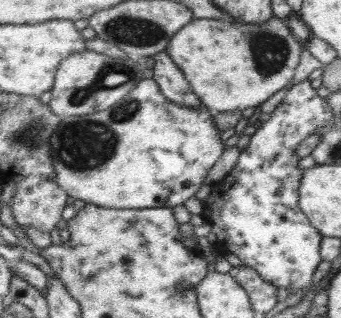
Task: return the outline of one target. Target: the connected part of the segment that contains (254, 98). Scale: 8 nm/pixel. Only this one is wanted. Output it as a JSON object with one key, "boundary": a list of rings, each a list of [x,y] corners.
{"boundary":[[[274,16],[263,24],[193,18],[171,37],[166,51],[208,110],[229,112],[258,106],[281,90],[293,78],[302,49],[285,21]]]}

